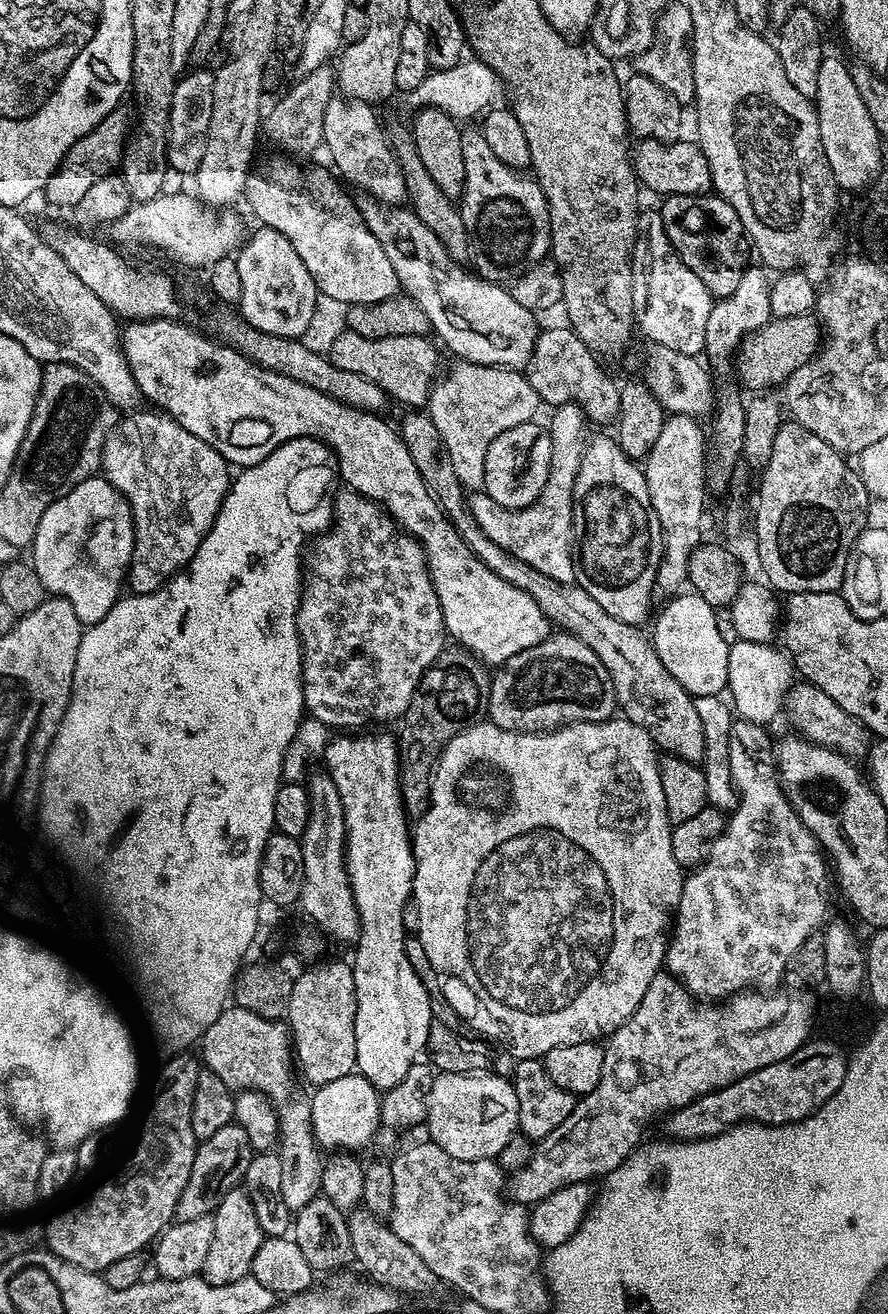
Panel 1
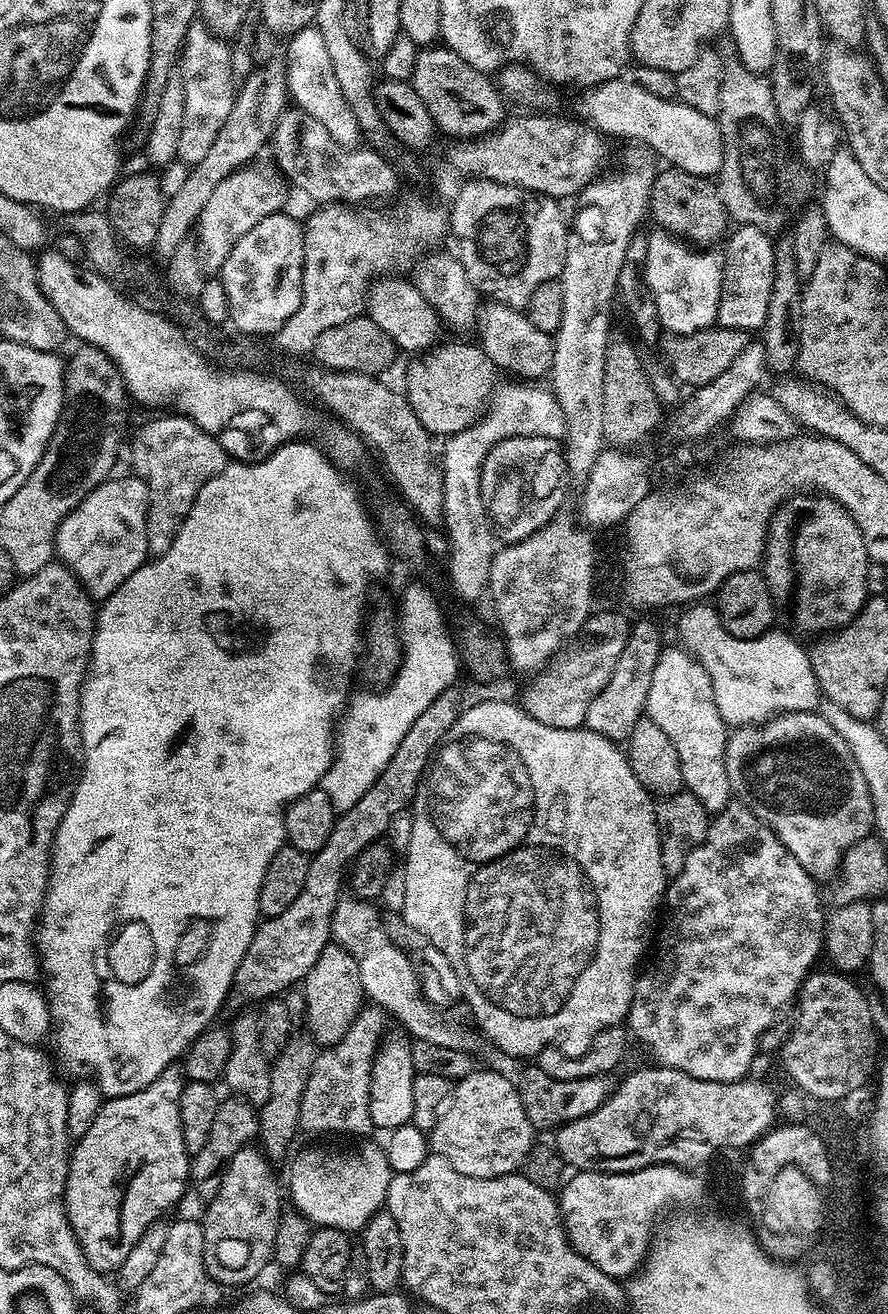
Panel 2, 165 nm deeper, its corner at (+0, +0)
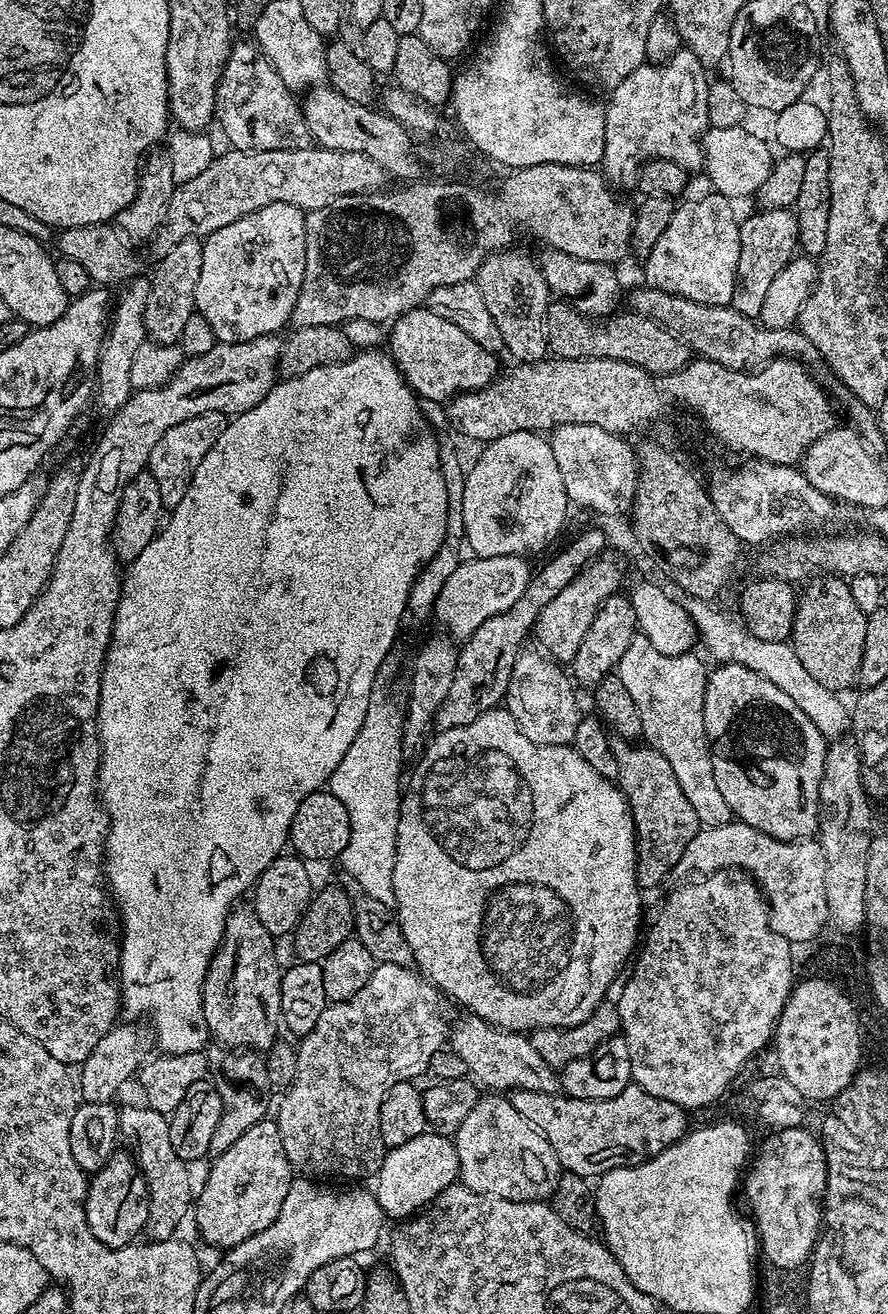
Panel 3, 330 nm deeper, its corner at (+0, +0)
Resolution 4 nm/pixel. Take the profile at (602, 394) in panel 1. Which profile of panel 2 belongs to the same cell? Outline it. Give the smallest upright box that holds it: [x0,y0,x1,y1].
[479,302,553,382]

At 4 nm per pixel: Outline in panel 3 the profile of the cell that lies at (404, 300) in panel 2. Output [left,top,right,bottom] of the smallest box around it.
[387,306,498,402]

